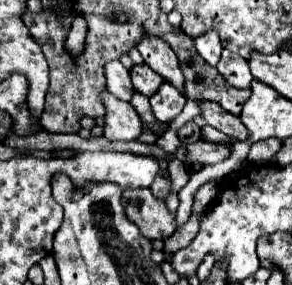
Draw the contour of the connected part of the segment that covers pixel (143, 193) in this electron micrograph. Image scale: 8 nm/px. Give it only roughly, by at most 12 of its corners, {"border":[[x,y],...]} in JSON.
{"border":[[150,189],[124,191],[126,215],[150,241],[176,231],[176,217]]}

